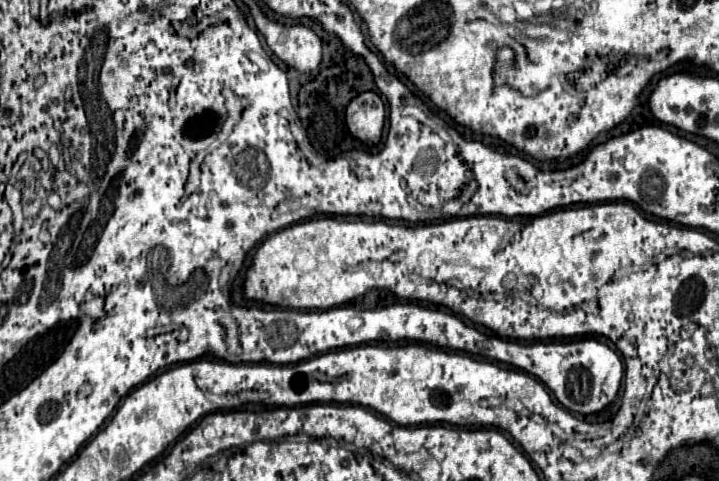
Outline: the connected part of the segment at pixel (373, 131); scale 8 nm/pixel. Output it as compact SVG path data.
M361 93L347 105L347 127L349 133L367 143L369 147L381 141L385 121L385 107L377 93Z

